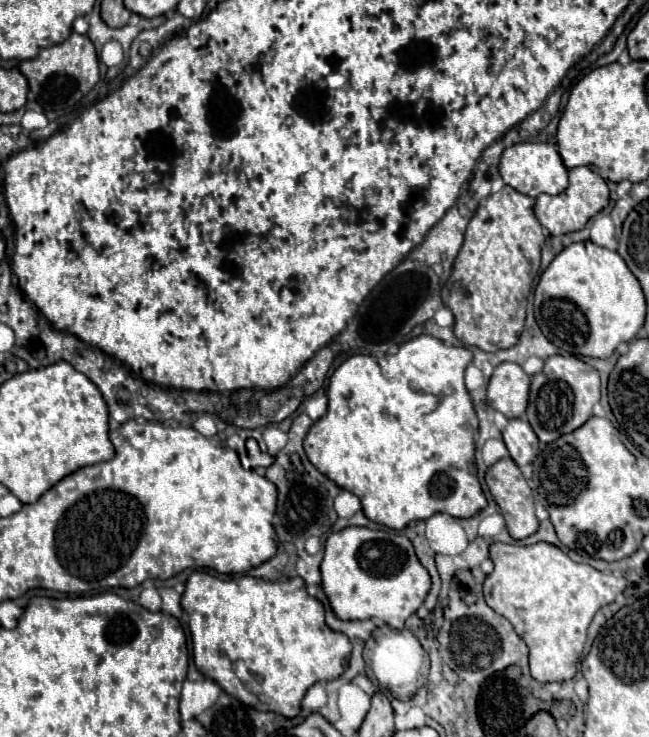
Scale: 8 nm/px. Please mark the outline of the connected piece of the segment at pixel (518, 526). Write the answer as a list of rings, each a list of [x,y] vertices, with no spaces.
[[[503,457],[495,465],[491,465],[487,469],[487,473],[485,473],[485,483],[487,483],[495,503],[501,507],[501,515],[507,521],[509,535],[515,537],[515,539],[525,539],[525,537],[533,535],[537,531],[537,527],[539,527],[539,521],[535,517],[535,503],[533,503],[531,487],[527,485],[527,479],[519,471],[519,467],[513,463],[513,459]]]

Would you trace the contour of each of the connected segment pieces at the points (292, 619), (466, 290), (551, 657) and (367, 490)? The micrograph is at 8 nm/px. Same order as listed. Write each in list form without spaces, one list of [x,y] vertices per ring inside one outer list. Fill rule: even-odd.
[[[195,570],[185,583],[181,605],[189,613],[193,659],[197,669],[205,677],[217,681],[229,695],[257,711],[295,717],[301,711],[305,691],[315,681],[337,679],[347,667],[351,655],[349,639],[325,625],[323,605],[315,597],[307,595],[305,581],[301,577],[287,581],[263,581],[251,575],[217,579],[206,570]]]
[[[505,185],[501,191],[491,193],[479,203],[473,219],[467,225],[465,241],[453,263],[451,277],[441,289],[443,305],[449,307],[455,315],[455,337],[465,345],[473,345],[481,351],[499,351],[509,349],[519,341],[519,335],[525,325],[527,295],[531,291],[529,285],[533,285],[533,279],[539,271],[541,247],[545,243],[543,227],[533,215],[533,203],[533,197],[523,195],[513,187]]]
[[[543,541],[535,545],[491,543],[489,557],[495,569],[483,583],[485,603],[503,615],[527,643],[531,677],[539,683],[573,679],[593,615],[623,593],[625,579],[575,563],[559,547]]]
[[[419,335],[419,337],[403,343],[395,355],[385,355],[385,357],[353,355],[353,357],[349,357],[331,375],[329,389],[327,389],[329,407],[327,407],[325,417],[321,417],[317,423],[313,423],[313,427],[309,429],[309,433],[303,441],[303,447],[305,447],[305,453],[307,453],[309,461],[325,477],[335,481],[341,489],[353,491],[361,499],[363,513],[365,513],[367,519],[371,519],[375,523],[381,523],[389,529],[403,529],[409,521],[427,519],[435,513],[447,513],[447,515],[453,515],[453,517],[473,517],[473,515],[477,515],[481,509],[487,507],[487,499],[483,495],[483,489],[479,485],[477,471],[475,471],[475,465],[473,465],[473,459],[475,459],[473,433],[477,431],[477,415],[473,411],[473,403],[471,403],[469,393],[467,393],[465,383],[463,383],[463,371],[471,363],[471,359],[473,359],[473,353],[469,349],[445,345],[443,341],[439,341],[431,335]]]

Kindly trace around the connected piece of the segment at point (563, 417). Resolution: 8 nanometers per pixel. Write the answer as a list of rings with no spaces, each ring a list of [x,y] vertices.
[[[551,355],[543,369],[531,377],[527,421],[533,427],[541,443],[551,443],[553,439],[575,431],[581,427],[599,401],[599,373],[577,359],[575,355]]]

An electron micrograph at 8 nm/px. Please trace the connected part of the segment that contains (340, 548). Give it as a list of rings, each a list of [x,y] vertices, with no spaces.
[[[345,527],[337,533],[331,533],[325,541],[325,553],[321,561],[321,587],[333,607],[333,613],[339,619],[347,621],[347,619],[379,617],[389,627],[403,629],[405,619],[413,615],[425,601],[431,589],[431,577],[427,569],[419,563],[415,549],[407,537],[367,527]]]

